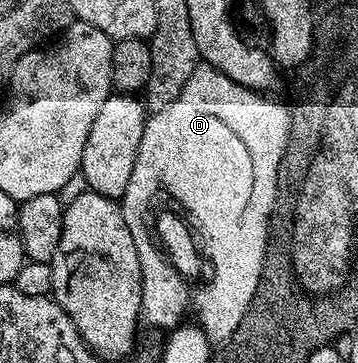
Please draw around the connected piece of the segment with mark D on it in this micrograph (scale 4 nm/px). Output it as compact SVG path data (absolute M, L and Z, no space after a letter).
M202 62L196 70L192 70L192 78L188 78L184 90L180 90L180 95L169 106L147 115L144 134L140 138L140 150L136 150L136 166L132 166L132 178L128 178L128 190L124 190L120 207L124 222L128 222L128 230L132 234L140 262L141 319L149 327L163 330L179 327L183 323L182 315L190 304L190 292L182 281L183 273L170 272L170 268L158 260L158 252L150 252L150 236L146 236L146 220L142 220L142 216L146 216L146 196L150 196L158 184L166 184L166 188L170 188L170 192L174 192L174 196L178 196L178 200L182 200L182 204L186 204L186 208L198 216L198 224L206 224L202 232L218 232L219 272L194 296L197 327L202 329L207 340L225 342L230 339L236 326L240 326L258 289L262 267L266 264L266 244L270 240L278 171L290 137L291 109L270 98L252 88L240 86L240 82L232 82L228 74Z

